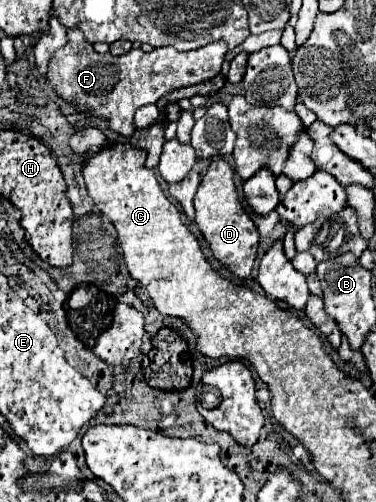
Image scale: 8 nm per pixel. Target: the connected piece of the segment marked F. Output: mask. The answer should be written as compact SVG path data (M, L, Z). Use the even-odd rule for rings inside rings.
M75 28L67 30L67 38L69 42L57 50L49 62L49 86L59 98L73 104L77 112L105 120L109 128L123 138L131 138L135 132L133 116L137 108L145 104L157 104L157 100L167 92L215 78L221 72L225 54L229 50L227 44L219 40L191 52L155 48L153 52L131 50L129 54L111 56L109 52L97 54L93 46L83 38L83 34Z

